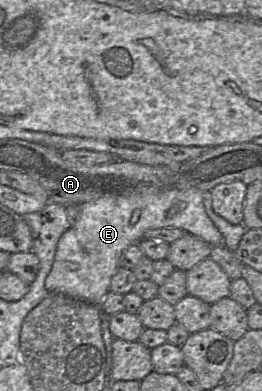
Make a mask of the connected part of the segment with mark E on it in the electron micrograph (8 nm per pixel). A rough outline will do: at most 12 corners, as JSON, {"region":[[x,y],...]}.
{"region":[[201,190],[103,196],[74,209],[49,294],[101,305],[147,230],[222,234]]}

